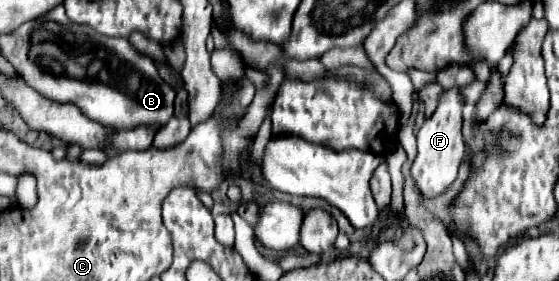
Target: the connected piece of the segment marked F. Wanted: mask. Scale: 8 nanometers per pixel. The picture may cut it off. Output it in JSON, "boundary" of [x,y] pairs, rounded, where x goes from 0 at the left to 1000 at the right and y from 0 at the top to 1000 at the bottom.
{"boundary":[[[823,313],[794,320],[780,399],[773,406],[773,420],[758,427],[755,456],[748,463],[748,548],[733,598],[733,619],[755,705],[780,705],[794,690],[819,626],[819,591],[834,541],[826,491],[826,342],[819,320]]]}

